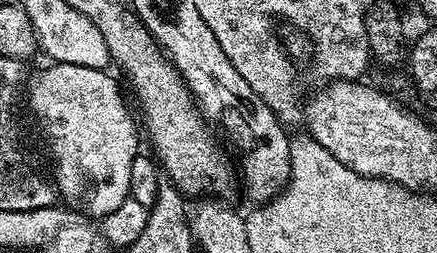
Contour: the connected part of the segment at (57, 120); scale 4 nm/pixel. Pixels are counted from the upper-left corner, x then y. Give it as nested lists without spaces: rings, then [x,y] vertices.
[[[52,63],[33,79],[31,76],[26,87],[26,103],[32,106],[33,117],[40,122],[45,137],[52,142],[52,155],[56,158],[54,186],[59,198],[71,210],[81,211],[89,217],[114,213],[114,209],[118,209],[118,205],[130,197],[130,167],[134,165],[134,157],[141,150],[140,139],[136,136],[137,120],[136,123],[132,120],[132,111],[119,85],[108,74],[107,70],[86,69],[82,65]]]

